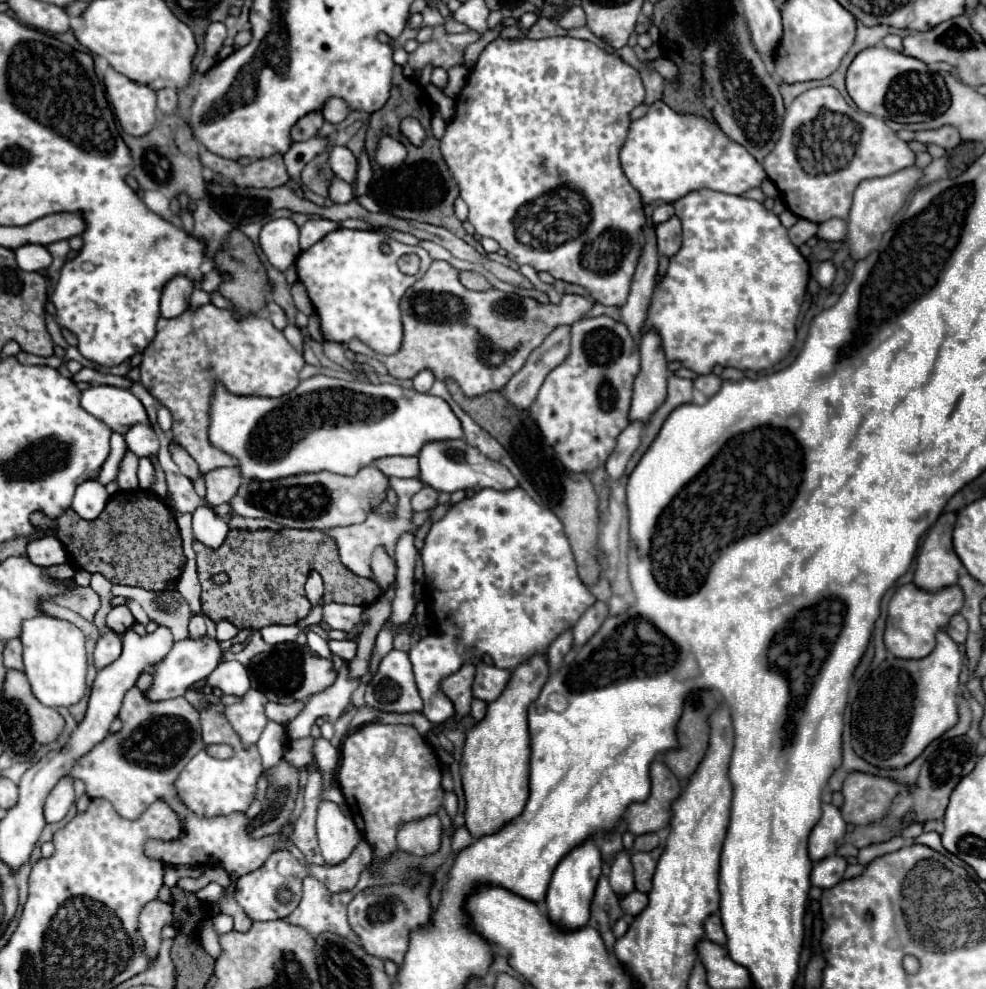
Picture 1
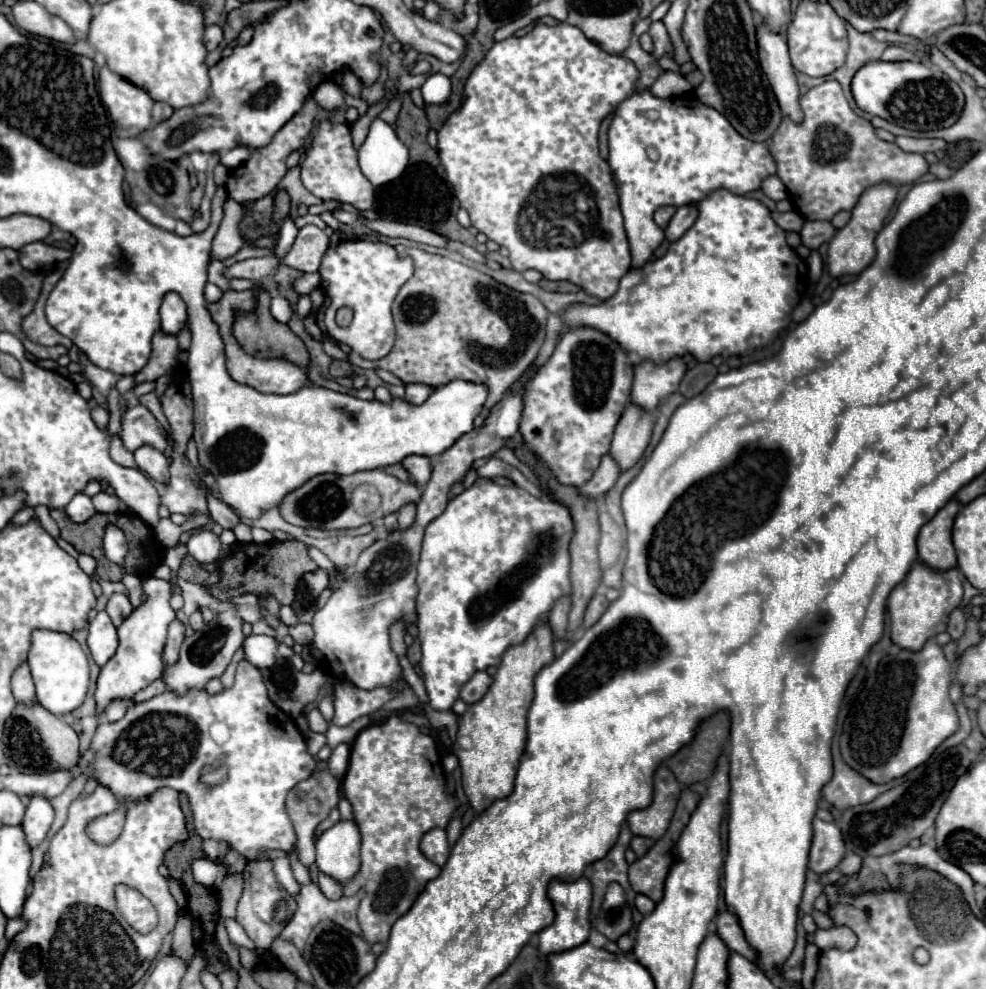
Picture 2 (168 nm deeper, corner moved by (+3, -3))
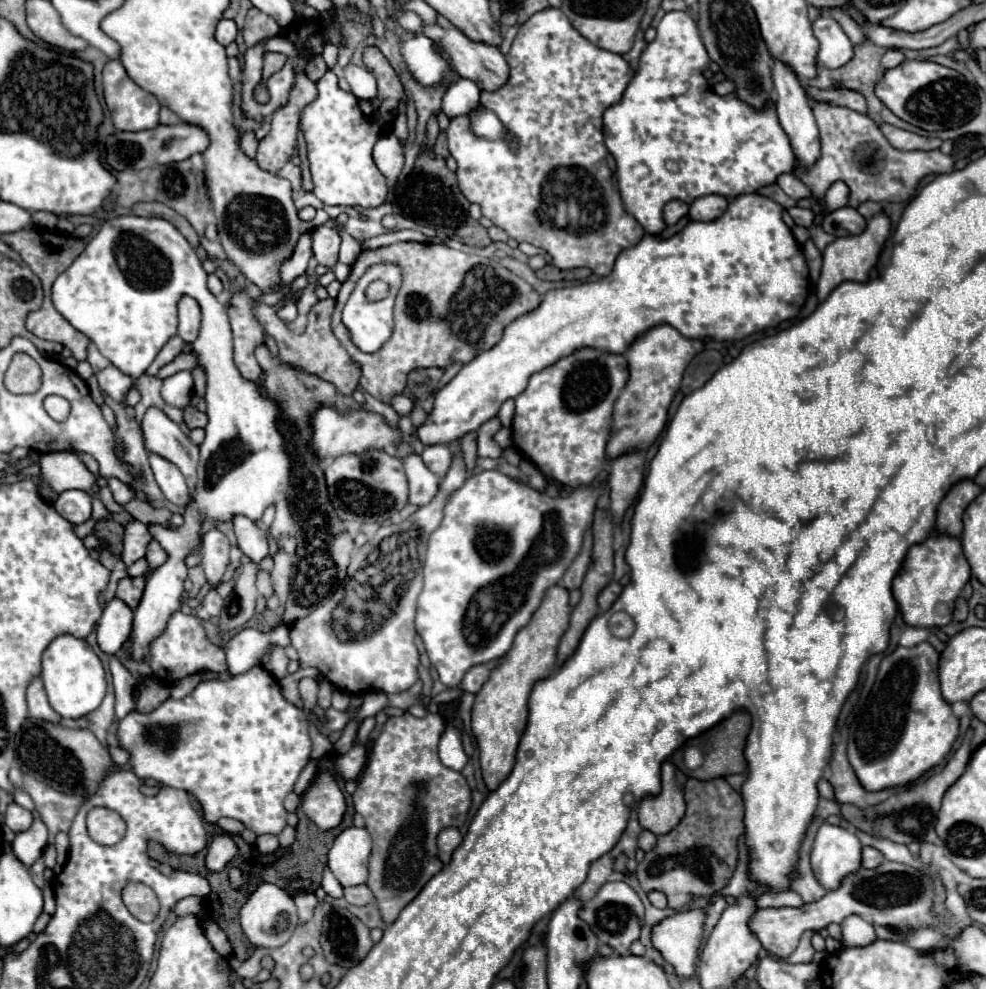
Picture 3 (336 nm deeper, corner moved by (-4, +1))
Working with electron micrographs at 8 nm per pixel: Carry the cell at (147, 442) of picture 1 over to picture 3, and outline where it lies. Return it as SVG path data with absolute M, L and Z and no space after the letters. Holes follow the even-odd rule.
M155 453L149 455L149 463L151 463L151 469L155 473L155 481L157 481L159 489L163 491L163 495L171 503L185 507L191 501L191 497L189 497L189 489L185 485L185 477L179 473L179 469Z

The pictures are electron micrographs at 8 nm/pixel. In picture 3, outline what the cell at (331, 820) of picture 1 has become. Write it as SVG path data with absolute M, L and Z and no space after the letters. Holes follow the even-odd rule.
M349 827L333 843L327 865L343 887L363 885L367 881L367 865L371 853L371 835L367 829Z

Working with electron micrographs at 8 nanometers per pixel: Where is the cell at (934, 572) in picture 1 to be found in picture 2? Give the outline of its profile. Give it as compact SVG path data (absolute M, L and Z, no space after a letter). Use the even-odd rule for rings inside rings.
M952 499L920 529L918 535L918 561L940 573L956 567L956 553L952 547L952 525L956 513L958 501Z

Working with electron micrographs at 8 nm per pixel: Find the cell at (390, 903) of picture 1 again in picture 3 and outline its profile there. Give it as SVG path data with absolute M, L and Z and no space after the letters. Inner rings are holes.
M411 713L389 717L383 733L371 745L367 765L353 793L355 811L363 815L365 829L373 837L367 887L373 891L387 925L441 871L437 835L447 827L461 827L471 807L471 789L465 777L445 767L437 755L439 737L445 727L447 721L441 713L427 713L423 719Z

